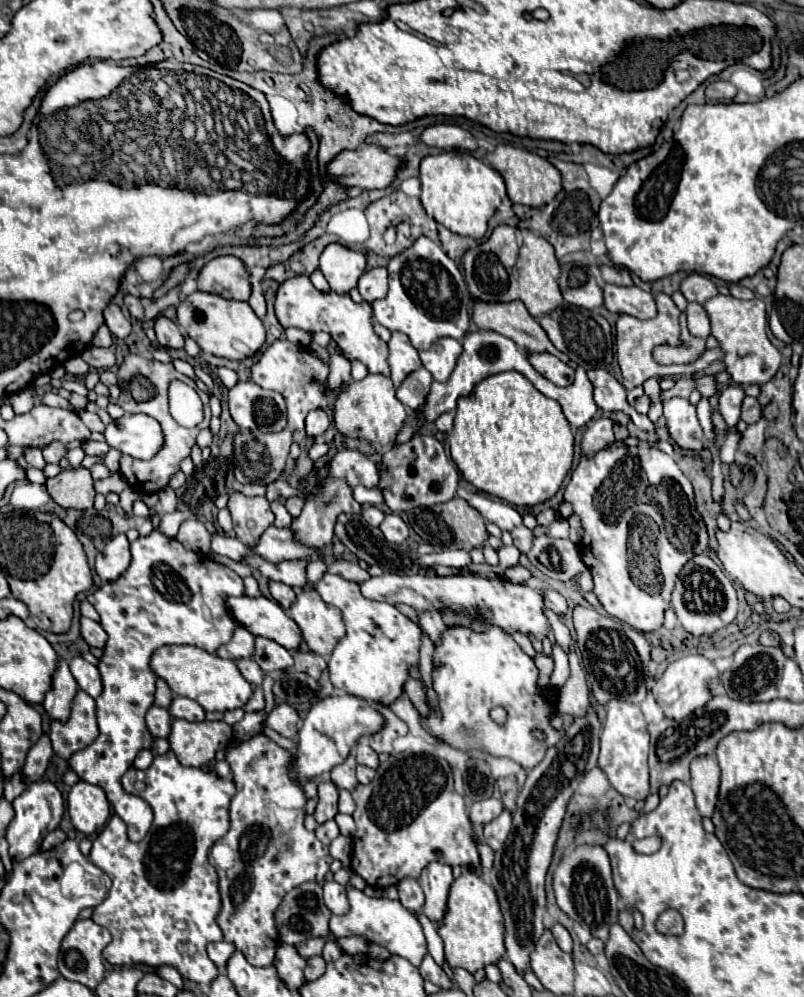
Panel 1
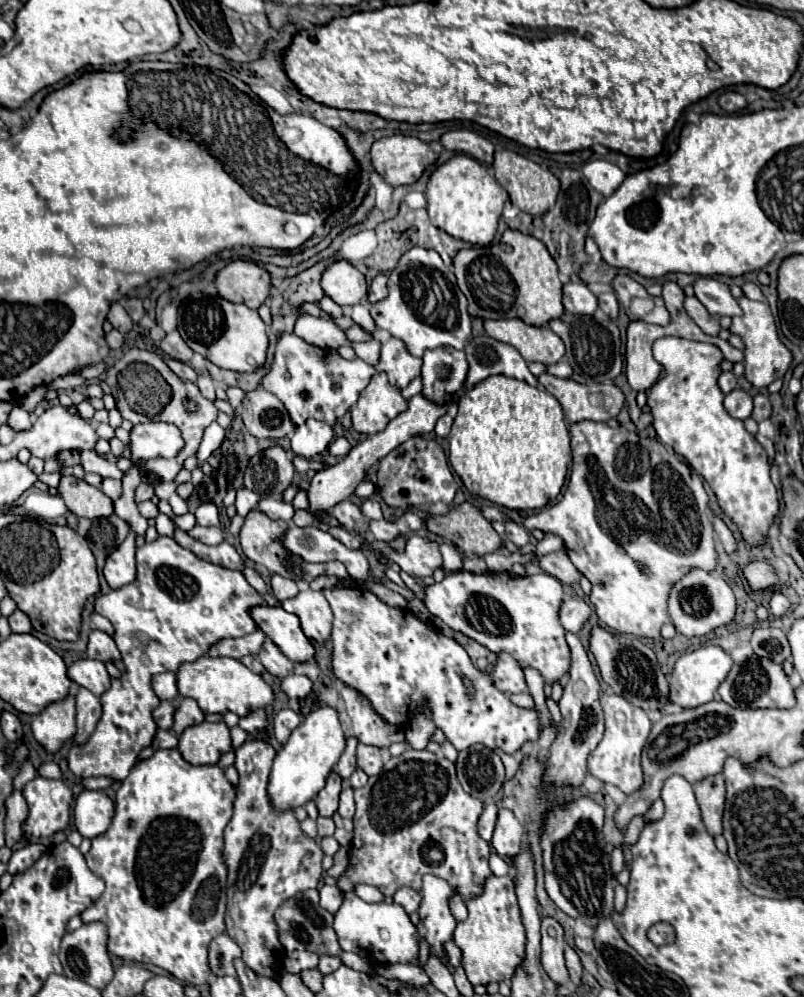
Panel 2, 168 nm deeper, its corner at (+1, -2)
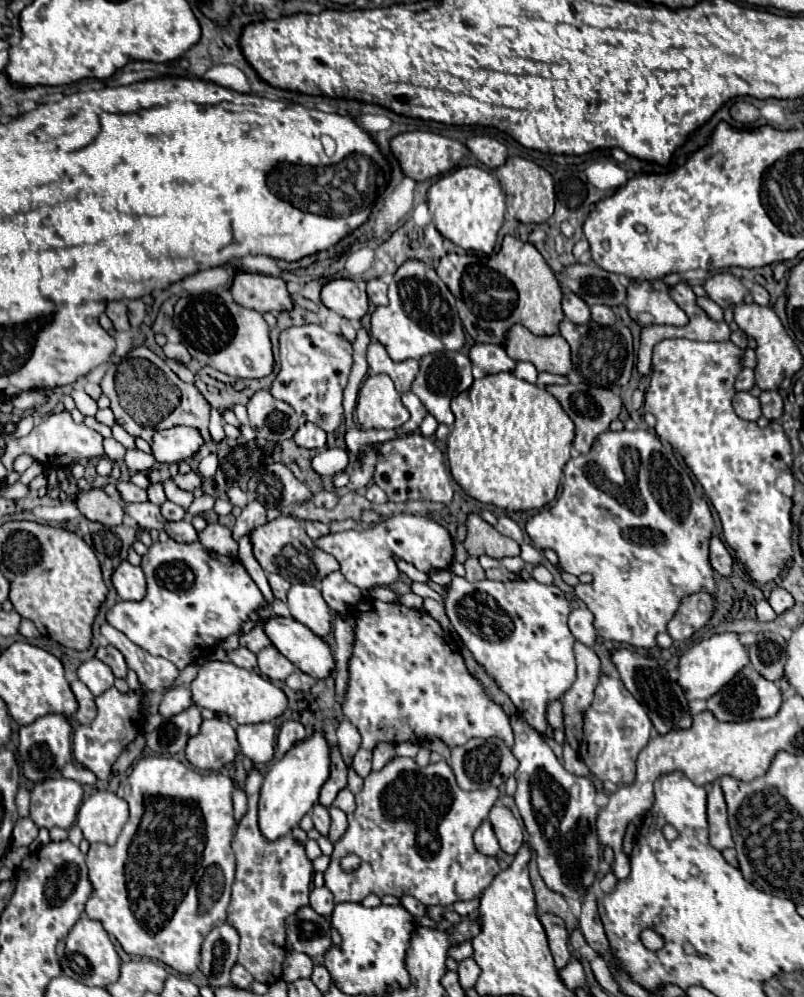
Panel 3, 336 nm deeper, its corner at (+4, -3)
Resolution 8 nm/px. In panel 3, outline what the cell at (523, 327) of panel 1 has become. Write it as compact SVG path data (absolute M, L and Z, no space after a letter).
M514 325L504 339L504 349L514 361L530 361L538 371L568 375L572 369L570 345L562 335L538 337L522 325Z

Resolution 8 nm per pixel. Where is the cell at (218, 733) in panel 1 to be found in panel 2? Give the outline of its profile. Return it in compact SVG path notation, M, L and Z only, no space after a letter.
M201 722L189 726L179 736L179 752L181 756L193 764L217 764L219 756L231 750L231 736L225 722Z

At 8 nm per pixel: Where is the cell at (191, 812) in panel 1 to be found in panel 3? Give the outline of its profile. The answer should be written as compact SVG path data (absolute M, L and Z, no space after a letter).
M142 757L136 761L132 773L124 783L120 783L116 795L128 801L130 805L130 819L124 825L116 845L104 845L104 843L92 843L90 851L86 855L86 863L90 869L90 881L94 885L94 893L90 901L86 903L86 915L94 921L100 921L104 929L114 935L120 945L124 947L126 953L136 955L136 957L148 957L148 959L158 959L166 965L170 965L174 971L188 975L198 969L200 963L200 947L202 939L214 929L218 923L226 921L226 909L230 903L230 887L234 881L234 851L232 851L232 835L234 835L234 809L232 809L232 791L236 789L236 781L230 779L228 775L222 773L200 773L188 765L184 765L178 759L172 757Z

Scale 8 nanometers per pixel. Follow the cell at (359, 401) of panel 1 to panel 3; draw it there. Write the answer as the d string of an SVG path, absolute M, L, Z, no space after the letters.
M368 375L358 391L356 405L358 423L362 429L398 429L410 413L400 401L400 393L388 375Z

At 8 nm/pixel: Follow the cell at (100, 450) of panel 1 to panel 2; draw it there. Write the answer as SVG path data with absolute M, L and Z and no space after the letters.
M65 474L59 482L59 496L63 498L69 512L83 518L103 518L113 514L113 502L99 488L87 484L85 480Z

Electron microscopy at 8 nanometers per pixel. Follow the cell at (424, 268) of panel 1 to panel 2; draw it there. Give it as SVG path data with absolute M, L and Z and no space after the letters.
M411 248L401 256L395 270L389 274L389 296L371 306L371 316L377 328L403 340L413 356L423 356L425 350L453 346L463 350L471 336L471 316L467 312L467 298L457 286L451 266L445 266L435 250Z

